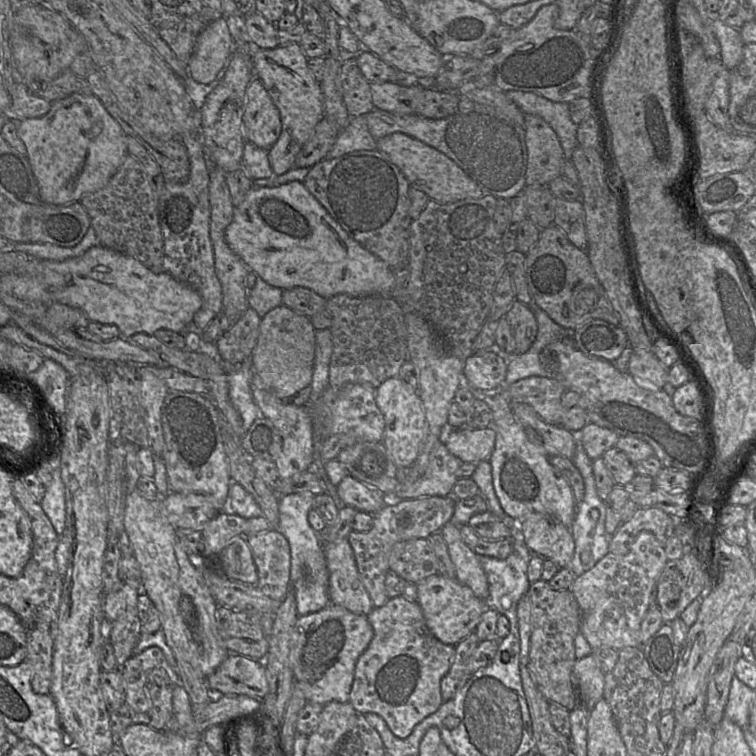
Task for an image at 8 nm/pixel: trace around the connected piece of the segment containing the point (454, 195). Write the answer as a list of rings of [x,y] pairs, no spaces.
[[[396,132],[377,141],[377,150],[384,153],[403,173],[410,187],[424,192],[430,200],[450,204],[469,198],[482,198],[482,190],[454,161],[442,152],[409,135]]]

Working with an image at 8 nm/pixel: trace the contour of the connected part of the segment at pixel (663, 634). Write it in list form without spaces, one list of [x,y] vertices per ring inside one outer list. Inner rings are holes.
[[[663,624],[649,640],[641,645],[651,670],[664,683],[671,683],[681,653],[681,644],[669,624]]]

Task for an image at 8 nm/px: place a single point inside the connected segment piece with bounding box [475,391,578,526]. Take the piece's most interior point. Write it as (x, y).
(525, 482)

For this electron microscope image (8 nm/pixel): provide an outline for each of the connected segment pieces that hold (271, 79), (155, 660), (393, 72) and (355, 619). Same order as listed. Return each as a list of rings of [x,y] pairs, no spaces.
[[[297,43],[273,49],[254,49],[253,64],[255,77],[262,82],[280,113],[281,134],[268,150],[268,158],[274,175],[283,175],[294,168],[296,156],[324,117],[321,84],[308,68],[308,58]]]
[[[150,647],[130,657],[121,667],[124,685],[124,701],[115,710],[110,710],[110,722],[114,739],[118,742],[125,730],[134,724],[147,725],[155,730],[166,730],[167,724],[175,716],[172,705],[173,691],[180,686],[180,679],[175,668],[168,662],[163,651]]]
[[[367,50],[360,53],[355,60],[370,84],[391,82],[400,85],[416,85],[416,79],[419,79],[388,65]]]
[[[329,604],[325,609],[299,616],[291,634],[289,660],[294,687],[300,689],[308,703],[323,706],[336,701],[347,703],[352,688],[355,666],[374,636],[366,615]]]

